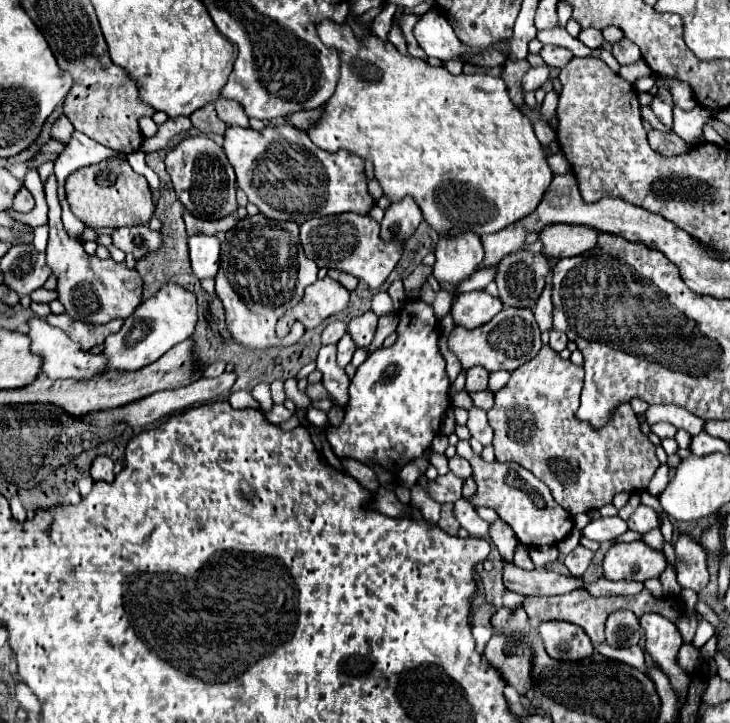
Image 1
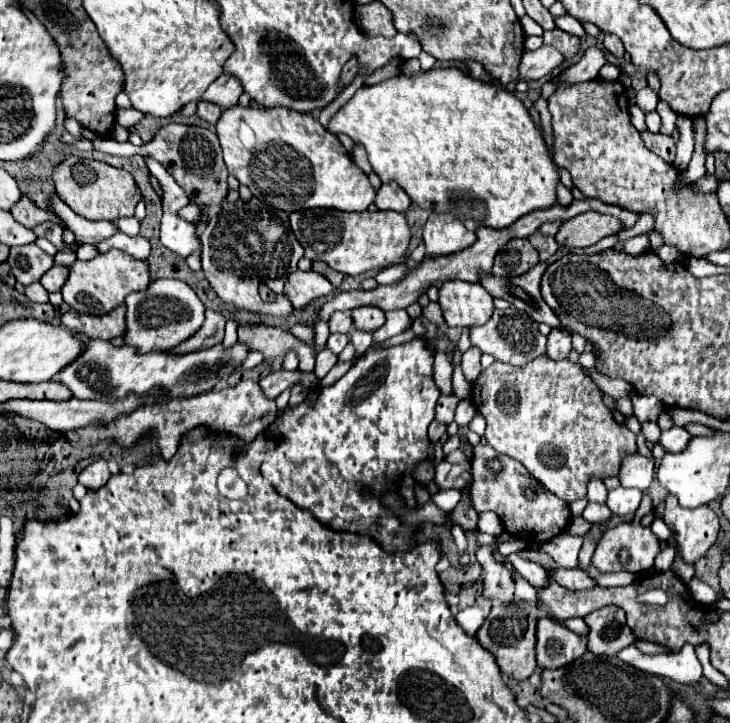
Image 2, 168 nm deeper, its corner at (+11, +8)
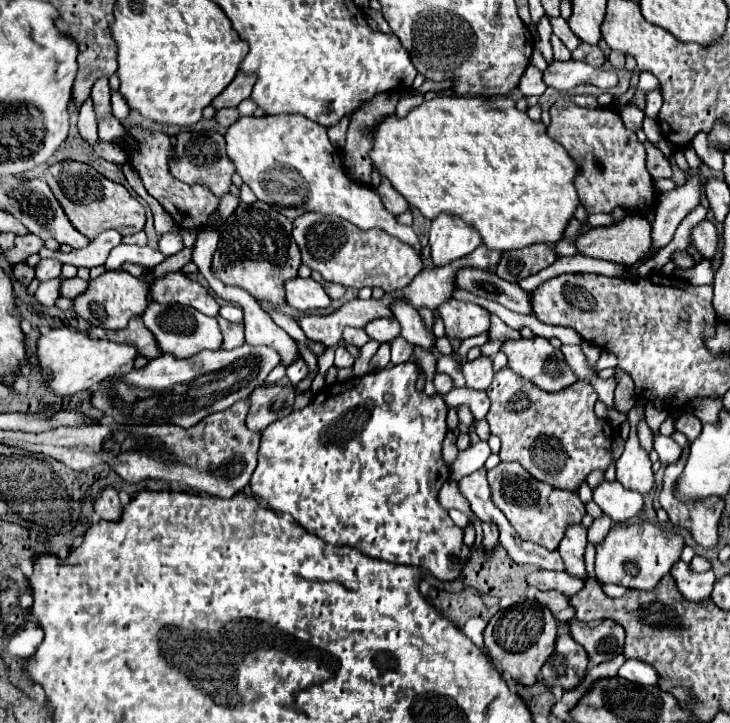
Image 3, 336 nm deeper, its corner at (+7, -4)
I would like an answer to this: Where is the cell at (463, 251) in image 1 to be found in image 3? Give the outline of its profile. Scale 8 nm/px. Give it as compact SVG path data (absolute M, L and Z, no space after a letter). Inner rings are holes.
M440 214L432 220L430 246L432 260L436 266L446 266L452 260L472 254L482 244L480 234L474 226L466 224L460 216Z

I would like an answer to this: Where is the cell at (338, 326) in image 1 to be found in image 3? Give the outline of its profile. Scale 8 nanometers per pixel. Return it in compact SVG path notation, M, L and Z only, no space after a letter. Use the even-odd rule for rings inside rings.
M344 328L344 340L354 344L356 348L362 348L370 338L362 328Z

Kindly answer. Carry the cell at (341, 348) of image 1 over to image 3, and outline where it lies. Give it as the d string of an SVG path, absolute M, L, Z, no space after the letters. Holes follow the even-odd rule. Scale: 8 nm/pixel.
M338 346L336 348L336 362L334 362L336 368L352 368L354 366L354 356L344 348L344 346Z

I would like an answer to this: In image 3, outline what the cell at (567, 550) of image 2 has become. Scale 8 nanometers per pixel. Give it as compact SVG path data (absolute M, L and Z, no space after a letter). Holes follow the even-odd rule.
M570 524L560 540L558 552L566 564L566 572L572 576L580 576L584 580L584 548L586 548L586 528L582 524Z

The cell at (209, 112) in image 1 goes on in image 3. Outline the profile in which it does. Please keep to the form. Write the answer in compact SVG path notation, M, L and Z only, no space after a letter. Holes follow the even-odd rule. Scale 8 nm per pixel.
M224 108L224 110L220 110L220 112L216 112L216 120L224 126L224 128L228 128L228 126L232 126L236 120L240 118L240 112L236 110L236 108Z

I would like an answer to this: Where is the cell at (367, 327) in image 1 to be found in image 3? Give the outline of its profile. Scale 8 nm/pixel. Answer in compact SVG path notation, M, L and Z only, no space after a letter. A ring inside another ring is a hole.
M376 318L366 324L366 334L376 342L392 342L400 336L400 324L394 318Z

